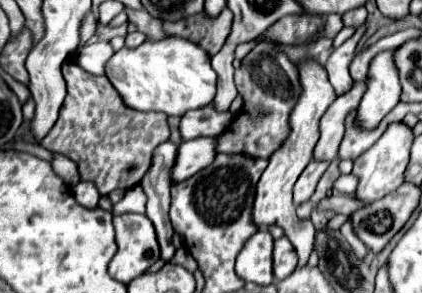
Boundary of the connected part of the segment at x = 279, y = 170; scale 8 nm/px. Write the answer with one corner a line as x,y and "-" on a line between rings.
305,59
297,63
299,75
301,75
301,97
297,105
293,107
289,115
289,137
281,143
281,147
269,157
269,165
263,171
259,183
257,183
257,195
255,195
255,207
253,207
253,221
261,225
279,225
285,231
285,237
291,241
293,249
297,251
297,267
307,265
307,259
313,251
313,237
315,227
303,225
303,221
295,215
295,203
293,203
293,185
301,171
313,161
313,147
319,139
319,119
327,111
327,107
337,99
323,65
319,65
315,59

